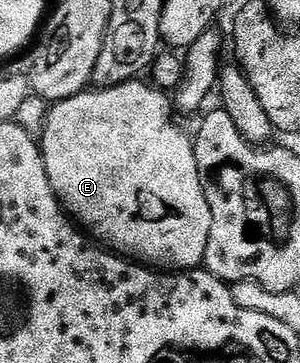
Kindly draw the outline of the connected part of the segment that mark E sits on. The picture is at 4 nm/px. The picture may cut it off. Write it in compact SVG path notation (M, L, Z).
M145 81L120 83L114 87L100 89L86 89L70 99L56 100L48 108L45 127L39 134L39 146L45 157L45 172L51 181L51 189L57 194L62 207L102 248L150 269L164 269L169 273L191 271L200 268L205 262L207 241L211 233L211 205L207 205L207 197L199 181L199 169L195 165L195 153L193 152L193 139L185 136L177 128L177 123L173 120L175 108L170 96L158 86L154 86L152 82L141 82Z

